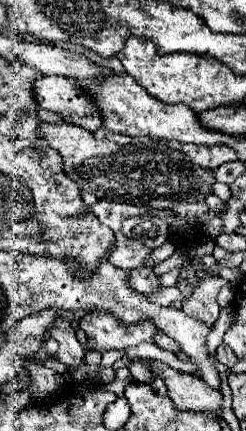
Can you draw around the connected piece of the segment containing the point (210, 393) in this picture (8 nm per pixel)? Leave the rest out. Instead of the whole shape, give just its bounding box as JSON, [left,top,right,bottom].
[151,361,223,415]

